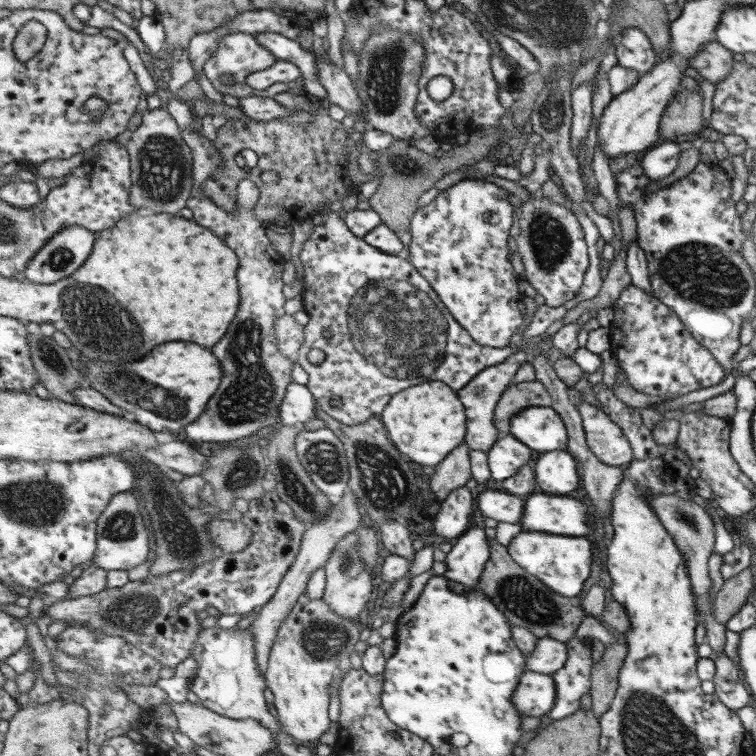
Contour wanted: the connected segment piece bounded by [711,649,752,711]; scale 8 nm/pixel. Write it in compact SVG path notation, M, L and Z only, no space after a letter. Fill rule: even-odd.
M723 649L711 659L716 668L711 679L715 696L732 711L751 704L752 697L746 684L743 683L743 678L739 676L731 660L723 653Z

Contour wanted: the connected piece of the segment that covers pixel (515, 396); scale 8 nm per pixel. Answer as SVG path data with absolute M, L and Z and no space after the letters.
M539 379L511 385L503 393L496 410L496 425L502 432L501 437L511 434L512 418L524 408L552 406L553 397Z

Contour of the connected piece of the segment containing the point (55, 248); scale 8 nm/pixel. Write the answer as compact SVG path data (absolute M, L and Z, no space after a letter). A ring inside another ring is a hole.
M68 226L39 251L24 271L37 284L55 284L75 274L93 252L97 234L82 226Z

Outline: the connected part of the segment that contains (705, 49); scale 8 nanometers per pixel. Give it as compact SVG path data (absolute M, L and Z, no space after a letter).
M713 40L705 43L688 60L688 67L696 70L702 79L715 84L727 76L733 61L732 52Z

